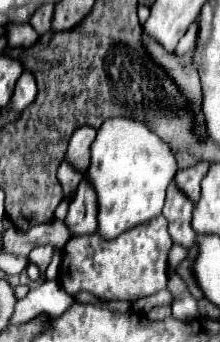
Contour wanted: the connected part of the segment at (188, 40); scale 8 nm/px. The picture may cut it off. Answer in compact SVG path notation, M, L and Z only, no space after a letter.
M193 23L193 25L187 29L187 33L183 35L183 39L179 41L179 45L177 45L177 49L175 49L175 55L183 57L187 51L191 51L191 49L195 47L195 37L197 37L197 23Z

